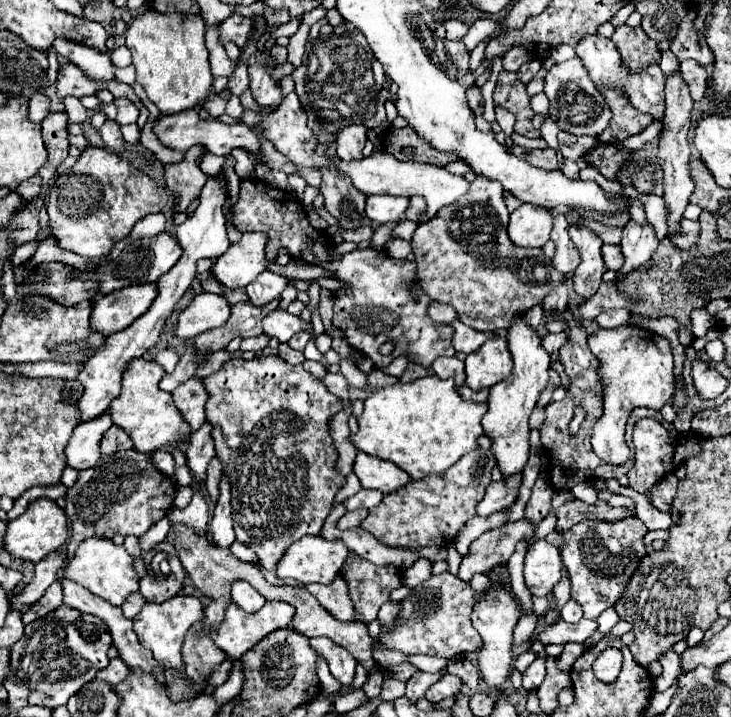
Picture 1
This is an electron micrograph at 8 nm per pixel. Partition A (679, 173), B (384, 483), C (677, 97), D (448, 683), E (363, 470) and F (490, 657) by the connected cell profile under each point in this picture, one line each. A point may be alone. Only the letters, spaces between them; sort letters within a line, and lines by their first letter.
A C
B E
D
F

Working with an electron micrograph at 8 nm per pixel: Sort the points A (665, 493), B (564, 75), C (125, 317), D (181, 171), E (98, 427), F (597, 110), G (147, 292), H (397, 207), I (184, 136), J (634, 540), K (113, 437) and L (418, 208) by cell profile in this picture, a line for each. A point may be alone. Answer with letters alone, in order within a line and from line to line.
A
B F
C G
D
E
H
I
J
K
L

